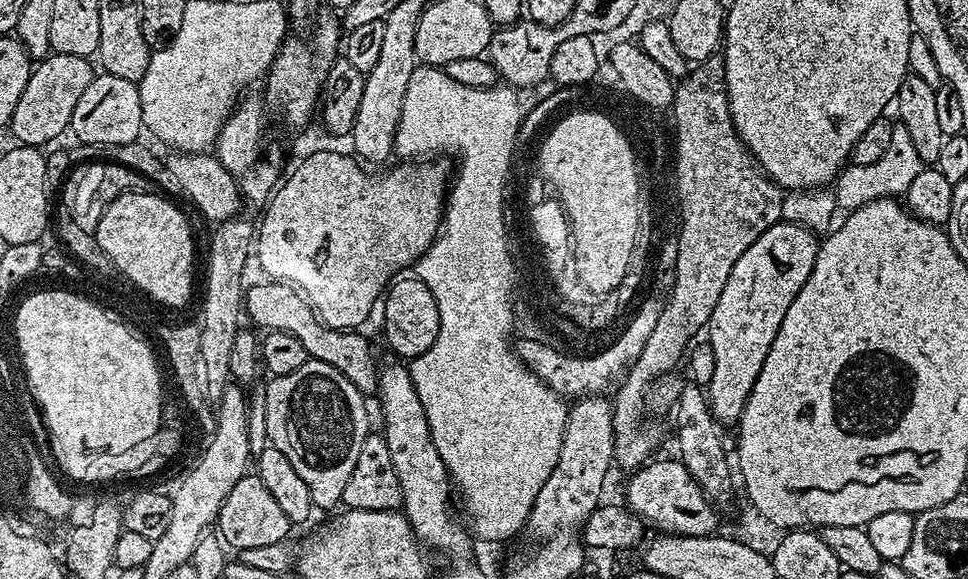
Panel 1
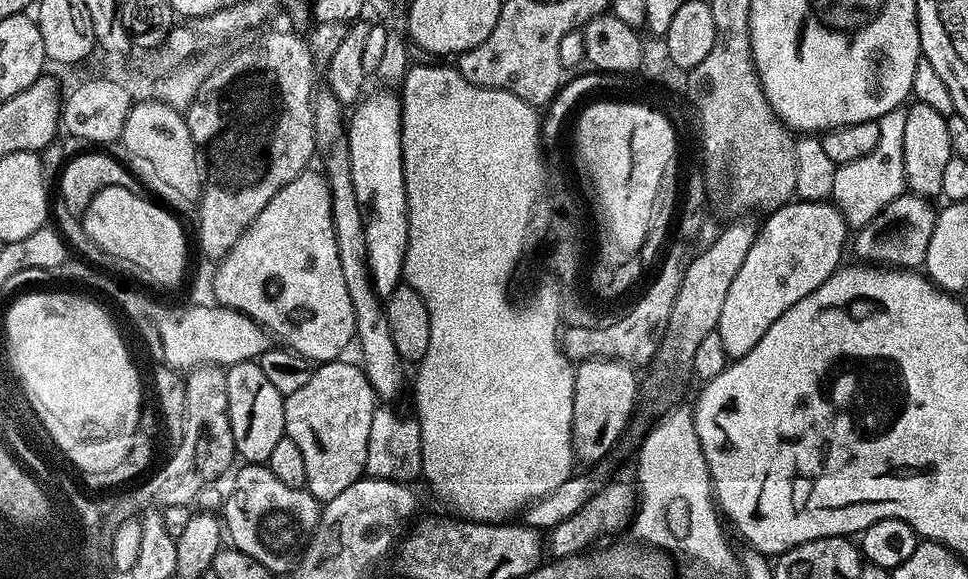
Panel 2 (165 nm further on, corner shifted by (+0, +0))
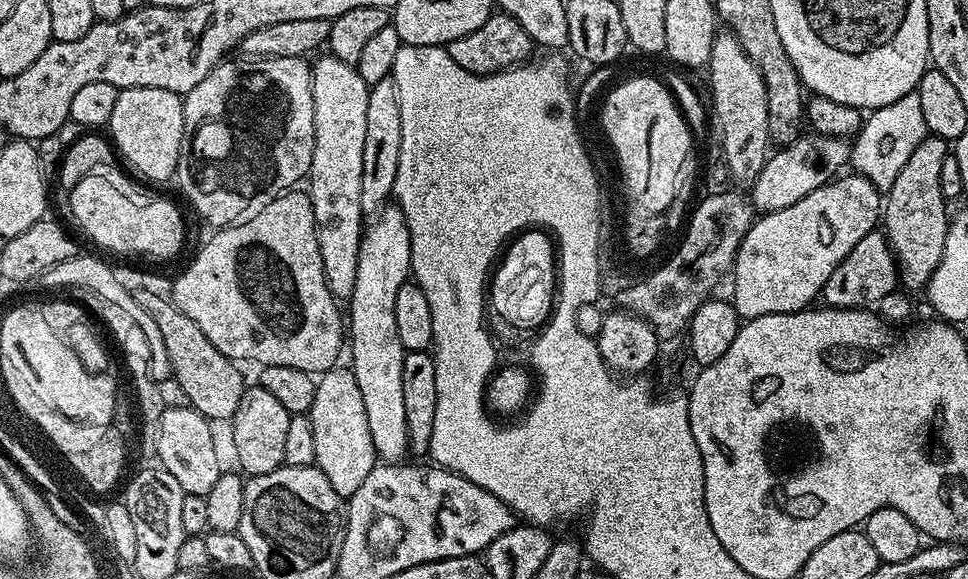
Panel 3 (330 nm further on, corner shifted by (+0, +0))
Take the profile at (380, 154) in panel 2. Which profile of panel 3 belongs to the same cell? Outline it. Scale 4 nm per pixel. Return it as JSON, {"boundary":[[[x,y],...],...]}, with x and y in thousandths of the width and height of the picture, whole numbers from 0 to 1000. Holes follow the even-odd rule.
{"boundary":[[[398,356],[379,382],[376,402],[372,413],[372,430],[370,432],[370,473],[366,473],[366,508],[357,522],[357,587],[364,594],[364,629],[362,641],[366,646],[366,660],[370,660],[370,674],[374,679],[374,701],[378,701],[378,729],[382,734],[382,756],[386,756],[386,777],[389,789],[397,798],[413,798],[423,786],[421,779],[421,744],[419,743],[419,705],[415,689],[415,625],[417,623],[417,599],[415,584],[411,584],[411,554],[407,549],[407,522],[411,515],[411,501],[423,489],[426,468],[426,447],[424,446],[424,397],[419,390],[419,377],[411,356]]]}

